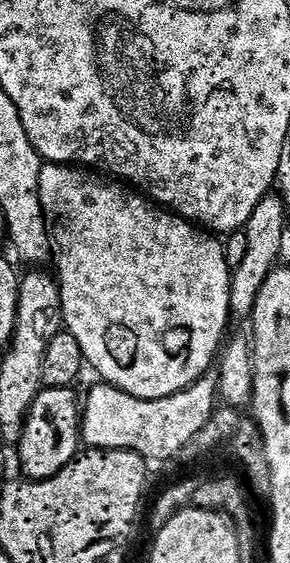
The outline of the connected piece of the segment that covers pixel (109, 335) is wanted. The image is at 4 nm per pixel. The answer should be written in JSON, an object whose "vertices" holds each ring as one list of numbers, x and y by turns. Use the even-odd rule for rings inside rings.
{"vertices":[[45,163,40,169,40,201,45,218,48,219,54,245,54,264,60,267,58,280,132,280,132,296,60,296,60,315,63,327,74,336,81,346,87,367,97,372,105,384,112,384,120,391,133,395,136,399,158,400,177,395,199,382,213,367,212,359,221,351,225,343,224,331,230,325,231,284,233,269,228,268,228,256,215,235,198,231,197,225,183,216,165,211,163,207,149,202,139,191,125,186,112,178,105,178,92,170,67,164]]}

